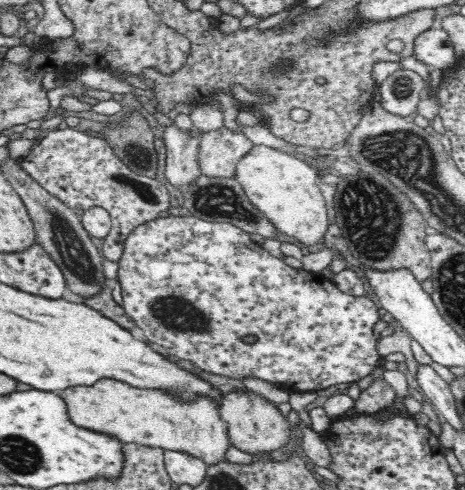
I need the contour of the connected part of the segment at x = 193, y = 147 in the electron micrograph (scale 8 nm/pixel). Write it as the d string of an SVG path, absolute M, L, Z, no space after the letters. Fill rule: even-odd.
M174 123L164 127L165 176L174 186L184 186L200 176L198 163L200 137L185 132Z

